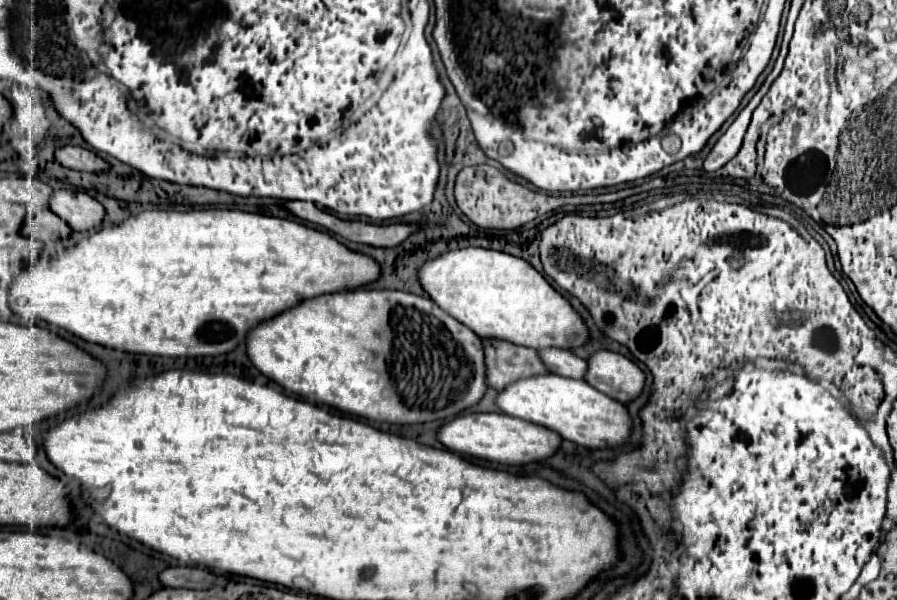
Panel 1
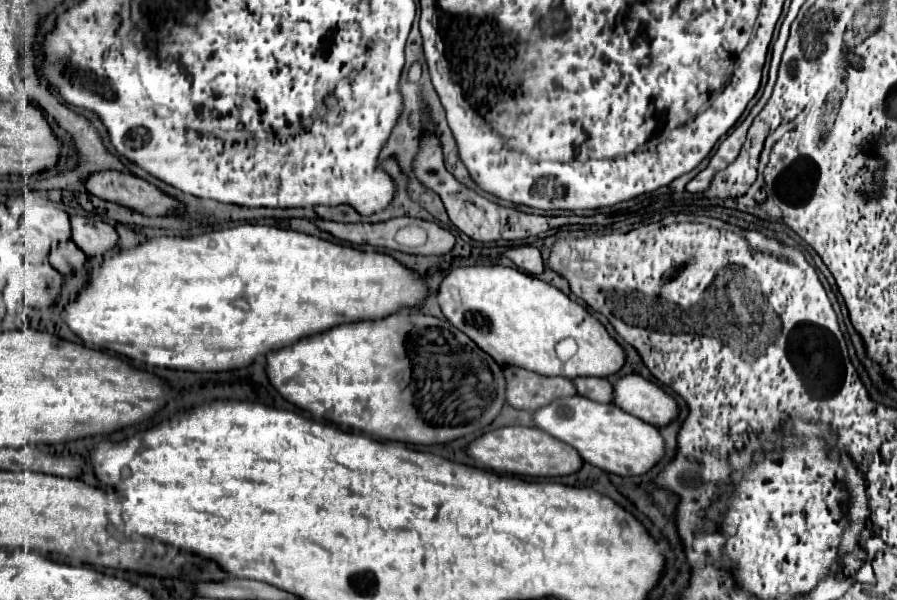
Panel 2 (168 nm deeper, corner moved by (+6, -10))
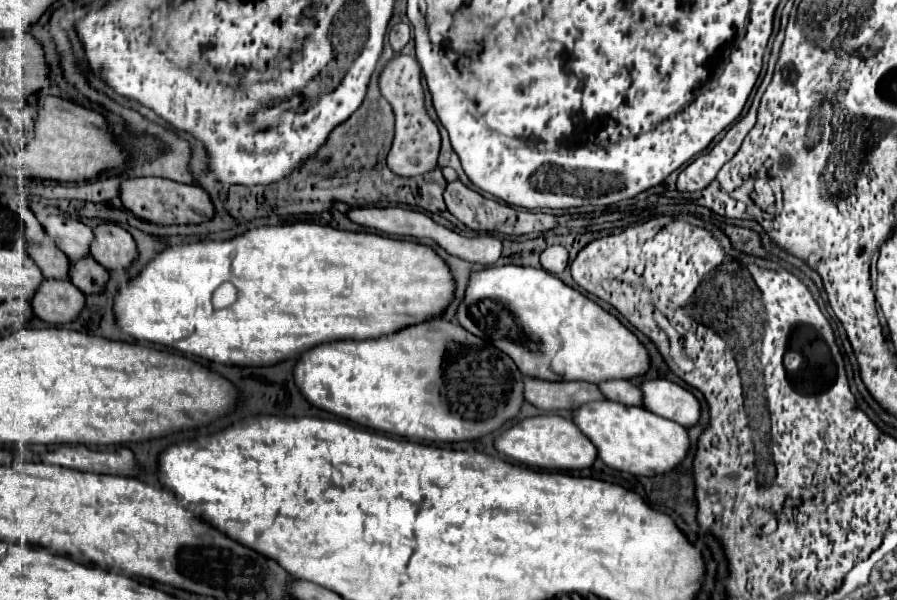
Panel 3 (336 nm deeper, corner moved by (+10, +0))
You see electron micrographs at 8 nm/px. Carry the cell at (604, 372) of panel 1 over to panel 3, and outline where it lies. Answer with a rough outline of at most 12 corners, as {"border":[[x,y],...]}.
{"border":[[666,379],[642,381],[644,409],[690,427],[698,399]]}

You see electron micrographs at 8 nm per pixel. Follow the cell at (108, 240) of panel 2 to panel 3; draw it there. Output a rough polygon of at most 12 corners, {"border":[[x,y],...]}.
{"border":[[116,223],[94,229],[90,255],[106,269],[136,259],[132,235]]}

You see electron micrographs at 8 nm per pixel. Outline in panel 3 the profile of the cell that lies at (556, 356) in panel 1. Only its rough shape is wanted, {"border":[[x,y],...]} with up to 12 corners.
{"border":[[626,379],[598,383],[600,393],[624,405],[642,405]]}

